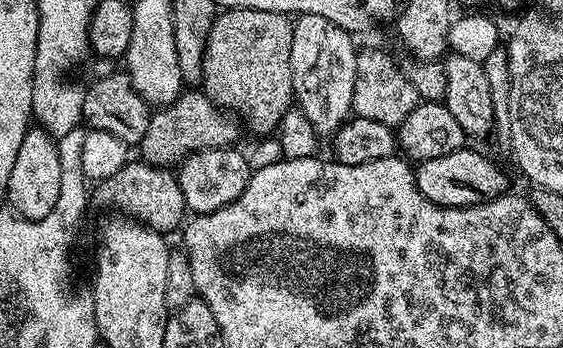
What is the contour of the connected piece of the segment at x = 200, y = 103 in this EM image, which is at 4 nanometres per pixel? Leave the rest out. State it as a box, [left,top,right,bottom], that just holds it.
[140,90,239,165]

